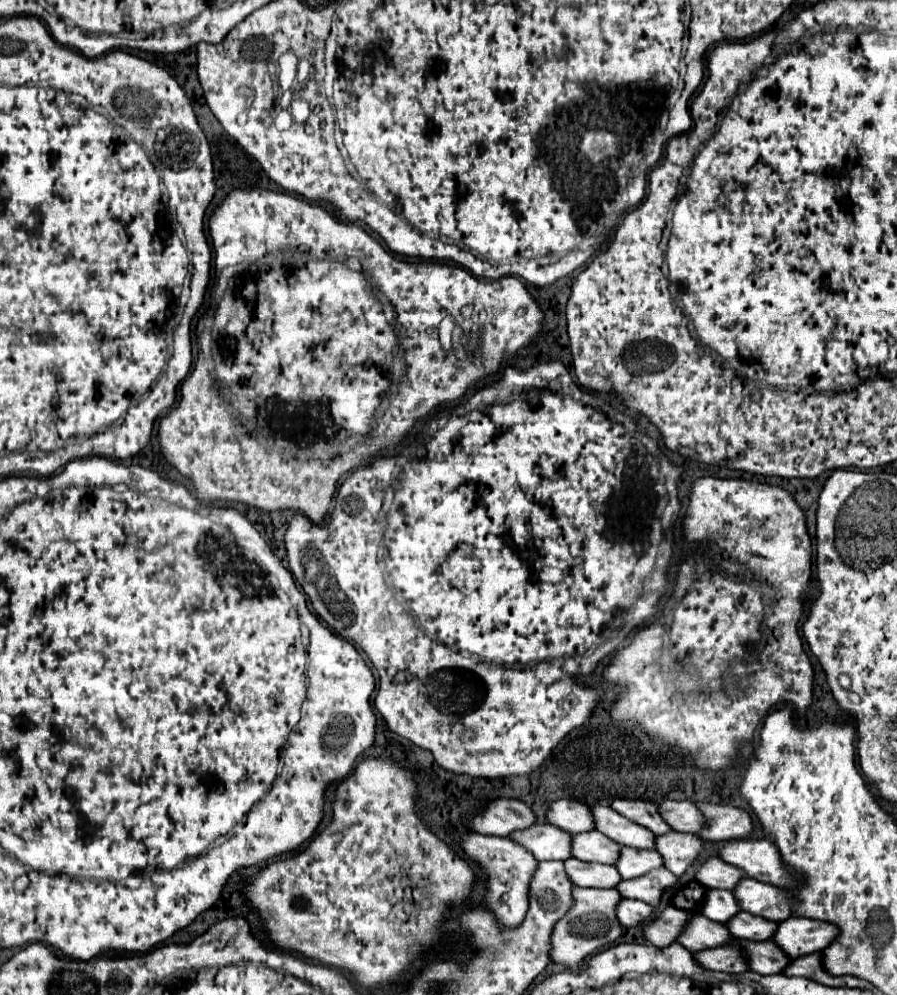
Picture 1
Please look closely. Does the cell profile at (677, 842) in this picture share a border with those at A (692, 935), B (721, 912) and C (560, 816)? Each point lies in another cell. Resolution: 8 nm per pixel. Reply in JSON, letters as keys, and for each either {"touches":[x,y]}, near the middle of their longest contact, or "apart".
{"A":"apart","B":"apart","C":"apart"}

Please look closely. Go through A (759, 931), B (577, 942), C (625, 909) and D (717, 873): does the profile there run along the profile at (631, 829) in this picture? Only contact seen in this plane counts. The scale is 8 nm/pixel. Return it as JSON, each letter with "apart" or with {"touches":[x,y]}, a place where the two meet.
{"A":"apart","B":"apart","C":"apart","D":"apart"}

